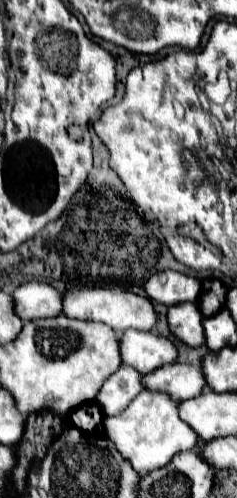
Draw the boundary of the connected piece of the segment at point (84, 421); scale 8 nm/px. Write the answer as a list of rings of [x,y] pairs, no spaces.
[[[88,403],[88,405],[82,405],[78,409],[74,409],[70,415],[68,415],[68,423],[76,425],[80,431],[84,433],[92,433],[96,431],[96,427],[104,421],[104,413],[102,409],[96,405],[96,403]]]

